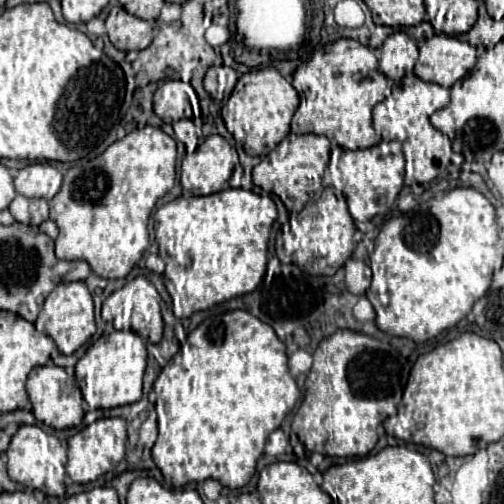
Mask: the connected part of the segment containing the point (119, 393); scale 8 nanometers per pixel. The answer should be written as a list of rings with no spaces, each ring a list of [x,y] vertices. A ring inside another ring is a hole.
[[[132,331],[104,333],[76,363],[76,381],[90,409],[112,409],[136,403],[142,397],[142,377],[146,369],[146,345]]]

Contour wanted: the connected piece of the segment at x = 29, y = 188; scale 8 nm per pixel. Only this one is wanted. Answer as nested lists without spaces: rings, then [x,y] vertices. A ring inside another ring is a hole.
[[[30,163],[18,171],[14,185],[24,197],[52,199],[62,187],[62,173],[50,163]]]

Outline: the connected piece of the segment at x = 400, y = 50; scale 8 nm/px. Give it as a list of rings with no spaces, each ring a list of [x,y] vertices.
[[[392,33],[390,37],[386,37],[382,45],[380,71],[388,79],[398,81],[412,71],[416,59],[418,59],[418,47],[414,39],[410,39],[406,33]]]

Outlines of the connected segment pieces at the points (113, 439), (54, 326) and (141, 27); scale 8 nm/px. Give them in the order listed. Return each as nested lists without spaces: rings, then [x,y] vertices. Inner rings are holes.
[[[102,417],[96,419],[92,425],[86,425],[68,441],[68,463],[66,475],[74,483],[90,483],[96,481],[100,475],[114,469],[120,459],[124,457],[126,449],[126,421],[120,417]]]
[[[82,281],[58,283],[58,287],[54,287],[54,291],[46,297],[42,311],[34,325],[40,333],[50,335],[54,339],[56,347],[60,349],[60,353],[64,353],[64,355],[72,355],[86,341],[90,341],[90,337],[96,331],[96,325],[94,325],[94,303],[92,303],[92,295],[90,295],[86,283],[82,283]]]
[[[114,7],[106,17],[106,31],[116,49],[122,51],[142,51],[152,43],[154,29],[122,7]]]

